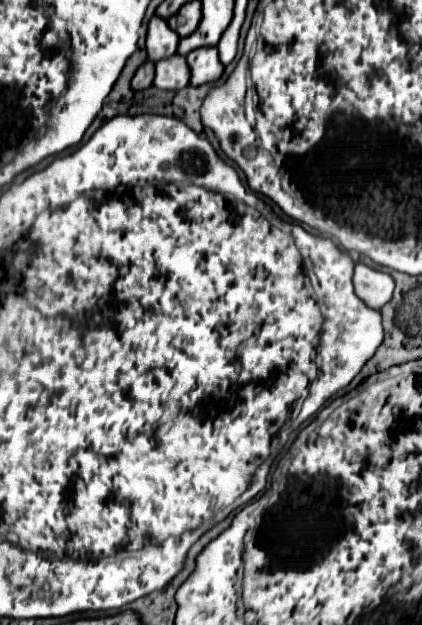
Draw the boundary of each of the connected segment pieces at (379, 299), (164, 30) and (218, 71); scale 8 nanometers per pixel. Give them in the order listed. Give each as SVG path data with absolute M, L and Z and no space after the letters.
M365 264L355 266L355 294L373 310L381 310L393 296L395 280L387 272L373 270Z
M153 16L147 32L147 56L151 62L159 62L171 58L177 52L179 36L173 32L167 22L159 16Z
M197 48L187 54L187 64L191 70L189 86L203 86L217 82L223 74L223 64L219 60L217 48Z

